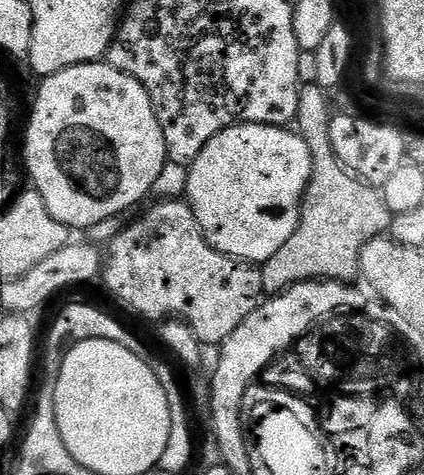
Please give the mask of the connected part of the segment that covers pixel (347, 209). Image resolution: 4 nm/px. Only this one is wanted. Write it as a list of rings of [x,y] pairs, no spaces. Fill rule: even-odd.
[[[301,85],[294,126],[306,148],[310,148],[312,175],[304,193],[304,203],[300,205],[300,223],[294,236],[260,266],[264,292],[268,296],[283,294],[300,282],[355,283],[355,278],[361,277],[360,257],[364,245],[371,238],[387,235],[392,228],[394,215],[384,203],[383,193],[348,173],[334,156],[334,148],[330,148],[334,110],[328,107],[328,98],[321,86]]]

